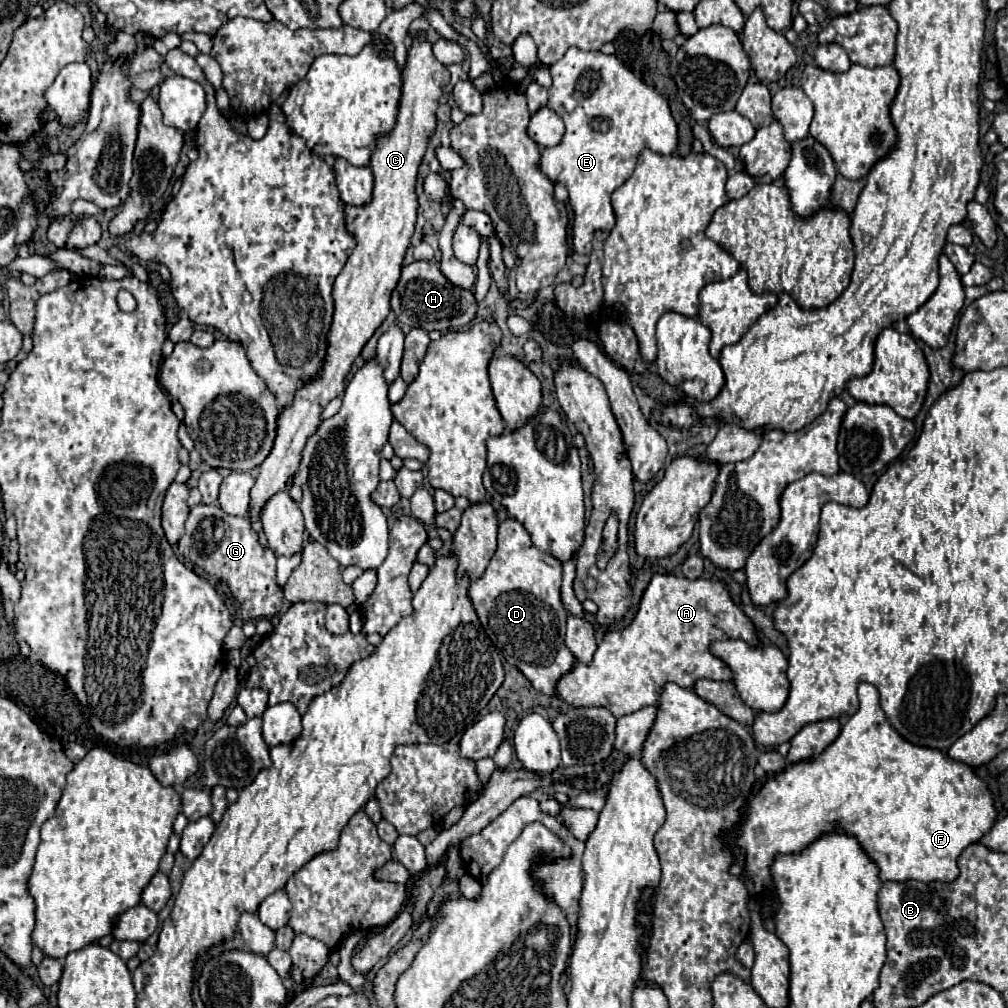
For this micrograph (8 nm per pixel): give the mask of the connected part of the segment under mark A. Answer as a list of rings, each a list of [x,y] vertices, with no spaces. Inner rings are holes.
[[[657,573],[645,589],[631,625],[609,631],[589,665],[577,661],[571,673],[561,677],[557,693],[563,701],[577,707],[607,707],[615,717],[629,715],[655,705],[663,685],[669,681],[687,689],[703,677],[729,681],[733,677],[729,665],[709,651],[717,639],[743,639],[747,643],[751,641],[751,647],[761,643],[757,627],[721,583],[709,579],[689,581],[685,577]]]

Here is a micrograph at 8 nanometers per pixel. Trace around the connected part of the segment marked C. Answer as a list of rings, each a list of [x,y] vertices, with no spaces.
[[[419,35],[409,49],[407,65],[403,69],[403,97],[399,103],[397,123],[391,133],[379,137],[377,149],[371,155],[369,165],[375,177],[373,201],[363,207],[343,207],[347,231],[353,235],[357,245],[333,285],[335,313],[327,333],[327,353],[321,363],[321,371],[317,377],[303,383],[303,387],[295,391],[291,405],[283,407],[277,415],[277,437],[273,449],[259,465],[259,475],[251,489],[251,503],[247,513],[249,521],[259,521],[261,509],[269,497],[291,489],[293,477],[299,471],[301,451],[307,439],[317,431],[323,407],[343,393],[345,377],[351,371],[353,361],[359,357],[365,343],[373,337],[375,329],[391,311],[391,291],[399,281],[405,251],[417,221],[417,169],[427,151],[429,135],[435,131],[435,109],[439,105],[443,85],[447,83],[449,71],[433,57],[431,43],[425,39],[425,35]]]

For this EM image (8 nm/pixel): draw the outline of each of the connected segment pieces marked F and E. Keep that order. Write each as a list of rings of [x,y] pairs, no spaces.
[[[865,681],[859,683],[859,701],[861,701],[861,705],[859,705],[857,713],[849,717],[849,721],[841,727],[839,737],[817,759],[793,763],[793,767],[787,767],[785,771],[781,771],[777,775],[769,775],[767,777],[767,783],[751,797],[749,807],[747,807],[747,813],[745,813],[745,819],[743,819],[743,823],[741,823],[739,831],[737,831],[737,837],[735,837],[735,847],[745,857],[745,869],[743,869],[741,877],[745,879],[745,885],[747,885],[747,889],[749,889],[751,895],[759,895],[767,887],[773,887],[773,879],[771,879],[771,873],[769,873],[769,865],[773,861],[773,855],[777,855],[777,853],[799,853],[805,845],[809,845],[811,841],[815,841],[817,835],[823,835],[823,833],[833,831],[833,829],[847,831],[847,833],[851,833],[851,835],[855,835],[859,839],[861,847],[879,865],[879,869],[881,869],[879,879],[881,881],[907,881],[907,879],[917,879],[917,881],[925,881],[925,883],[931,883],[931,881],[955,881],[959,877],[957,857],[961,855],[961,851],[965,847],[969,847],[971,843],[979,841],[993,827],[995,817],[997,817],[997,809],[995,809],[991,791],[989,791],[987,783],[977,775],[977,771],[971,765],[965,765],[961,761],[951,759],[945,751],[929,749],[929,747],[919,747],[919,745],[909,743],[907,739],[903,739],[895,731],[895,727],[889,723],[885,711],[881,709],[881,705],[879,705],[879,691],[877,691],[875,685],[865,683]]]
[[[569,47],[549,71],[553,85],[547,107],[563,119],[565,135],[559,145],[541,151],[539,169],[549,181],[561,183],[569,191],[575,215],[573,249],[589,255],[595,231],[611,231],[615,225],[611,193],[631,177],[643,149],[661,155],[675,151],[677,123],[665,97],[625,69],[615,55]]]

